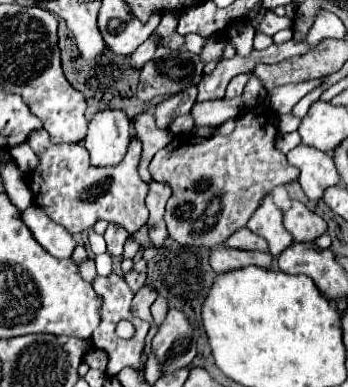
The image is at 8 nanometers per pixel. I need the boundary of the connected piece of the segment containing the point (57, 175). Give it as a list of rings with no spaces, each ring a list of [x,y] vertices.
[[[44,128],[34,130],[28,136],[26,144],[38,156],[38,166],[26,172],[26,184],[34,194],[34,202],[46,212],[50,220],[64,226],[70,234],[90,230],[96,220],[118,224],[128,230],[128,234],[134,234],[142,224],[146,224],[148,208],[144,204],[144,198],[148,186],[136,172],[142,152],[138,136],[130,140],[126,156],[116,166],[92,166],[88,152],[80,144],[72,144],[72,150],[70,144],[52,144]]]

